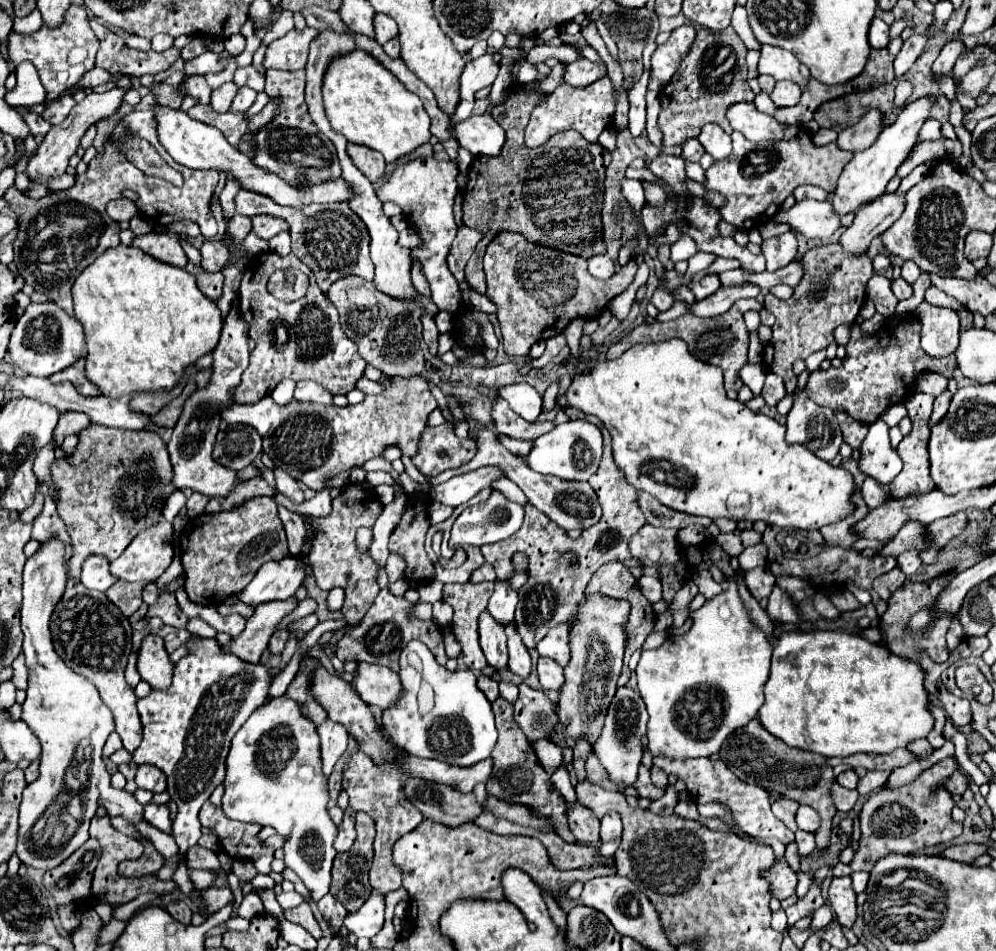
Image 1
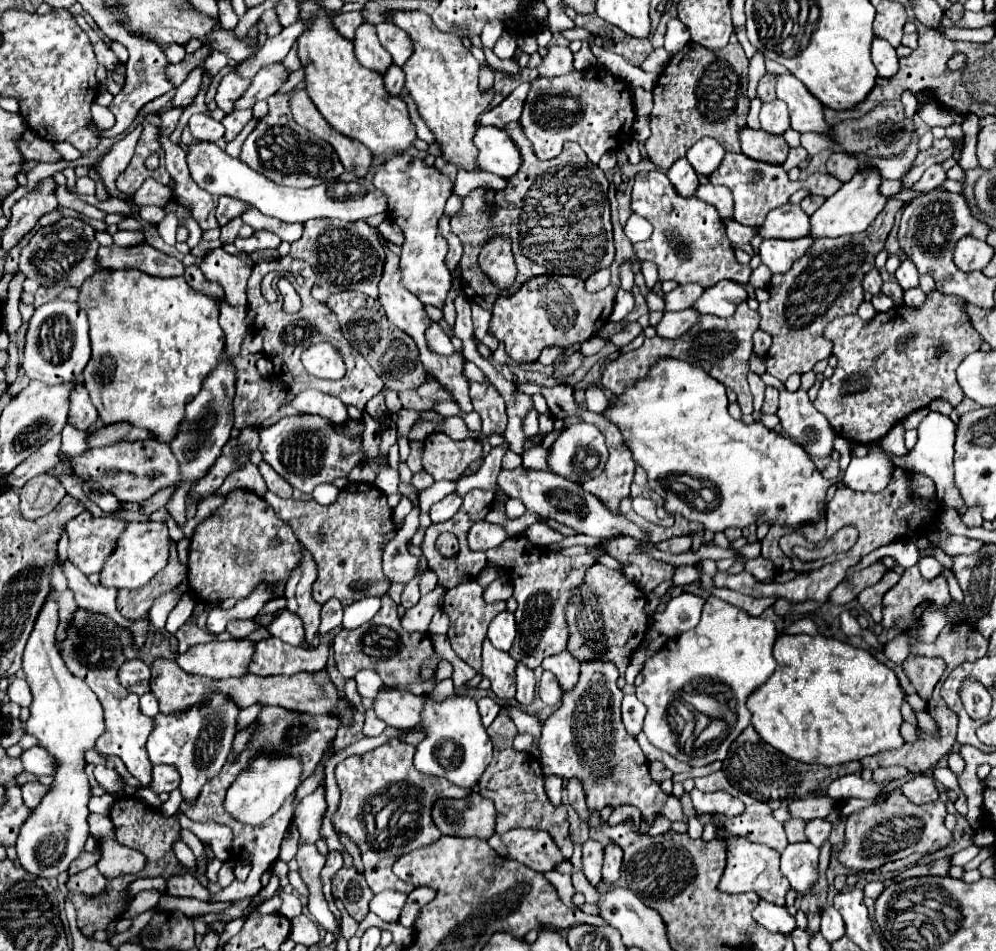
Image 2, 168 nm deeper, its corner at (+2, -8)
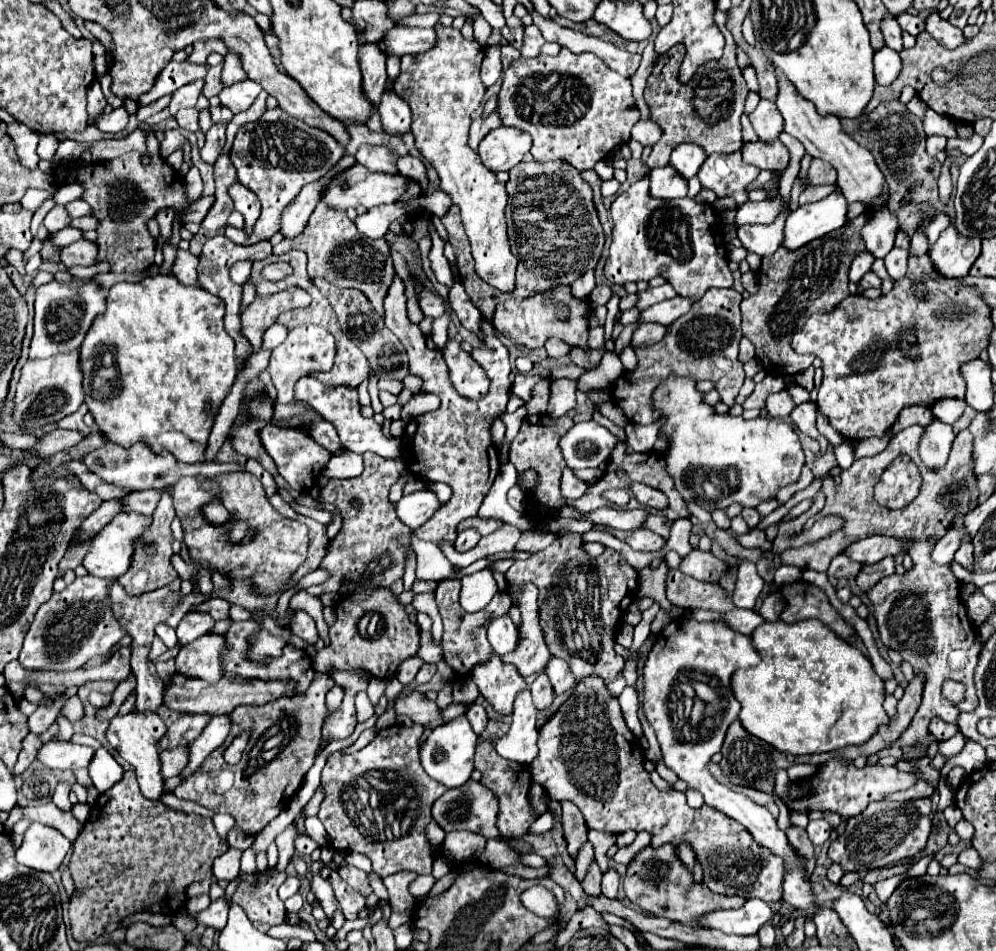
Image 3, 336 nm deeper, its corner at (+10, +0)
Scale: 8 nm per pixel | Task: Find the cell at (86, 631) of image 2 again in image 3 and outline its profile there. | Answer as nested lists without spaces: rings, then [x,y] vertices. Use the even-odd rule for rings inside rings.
[[[127,713],[123,717],[115,715],[107,731],[107,741],[111,743],[113,749],[117,749],[117,753],[127,763],[135,767],[141,793],[151,801],[159,801],[165,795],[165,779],[161,775],[161,761],[159,761],[161,751],[157,749],[157,743],[163,737],[163,733],[167,733],[167,727],[157,713]]]

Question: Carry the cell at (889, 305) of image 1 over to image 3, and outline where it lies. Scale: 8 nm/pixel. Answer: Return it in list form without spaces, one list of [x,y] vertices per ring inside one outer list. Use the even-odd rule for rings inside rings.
[[[857,253],[857,257],[853,259],[851,263],[851,271],[849,271],[849,279],[853,283],[859,283],[859,279],[871,269],[871,263],[873,263],[873,255],[871,253]]]

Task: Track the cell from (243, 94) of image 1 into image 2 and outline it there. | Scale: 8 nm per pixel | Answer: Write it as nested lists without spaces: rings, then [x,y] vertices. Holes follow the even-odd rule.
[[[237,109],[237,111],[233,111],[233,113],[229,113],[229,115],[225,115],[223,117],[223,125],[225,125],[225,139],[227,141],[231,141],[231,139],[235,139],[237,137],[237,133],[251,121],[251,109]]]

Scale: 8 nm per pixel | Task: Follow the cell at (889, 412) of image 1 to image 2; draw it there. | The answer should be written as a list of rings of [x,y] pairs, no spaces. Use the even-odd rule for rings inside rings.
[[[929,411],[929,415],[919,423],[917,427],[919,431],[919,441],[917,445],[911,449],[911,453],[903,459],[893,459],[899,467],[903,469],[911,469],[911,471],[919,471],[925,473],[927,477],[933,479],[935,487],[937,487],[937,499],[939,505],[943,507],[955,507],[959,513],[965,513],[965,505],[961,501],[961,495],[957,491],[957,487],[953,485],[953,443],[955,443],[955,423],[951,421],[951,417]]]

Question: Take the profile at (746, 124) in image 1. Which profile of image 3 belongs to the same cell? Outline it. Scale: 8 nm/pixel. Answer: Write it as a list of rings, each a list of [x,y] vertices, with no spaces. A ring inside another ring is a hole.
[[[761,141],[755,143],[747,143],[741,149],[743,153],[743,161],[751,163],[759,169],[767,169],[767,171],[783,171],[789,165],[789,151],[781,141],[775,141],[771,145],[763,145]]]

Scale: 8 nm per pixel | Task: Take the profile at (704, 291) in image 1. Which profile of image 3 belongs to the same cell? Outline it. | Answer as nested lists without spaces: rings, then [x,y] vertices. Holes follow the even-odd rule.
[[[665,283],[661,287],[647,287],[645,291],[637,291],[637,295],[639,295],[639,299],[637,299],[635,307],[639,311],[643,311],[643,309],[655,305],[655,303],[661,303],[665,299],[673,299],[677,293],[675,293],[675,289],[669,283]]]

